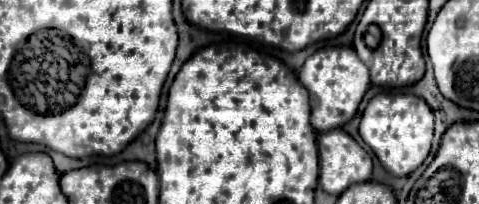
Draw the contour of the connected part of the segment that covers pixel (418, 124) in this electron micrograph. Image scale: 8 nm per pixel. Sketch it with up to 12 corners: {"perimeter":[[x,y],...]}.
{"perimeter":[[377,94],[359,134],[387,172],[409,176],[433,140],[413,94]]}

